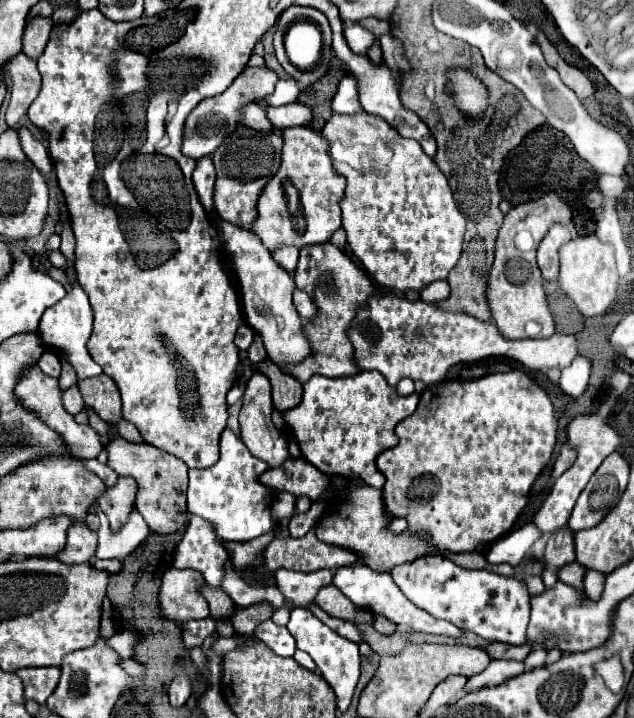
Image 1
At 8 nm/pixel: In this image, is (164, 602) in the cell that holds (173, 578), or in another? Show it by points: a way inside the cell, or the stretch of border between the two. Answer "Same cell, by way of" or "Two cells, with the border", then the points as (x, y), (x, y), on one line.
Same cell, by way of (169, 590)

